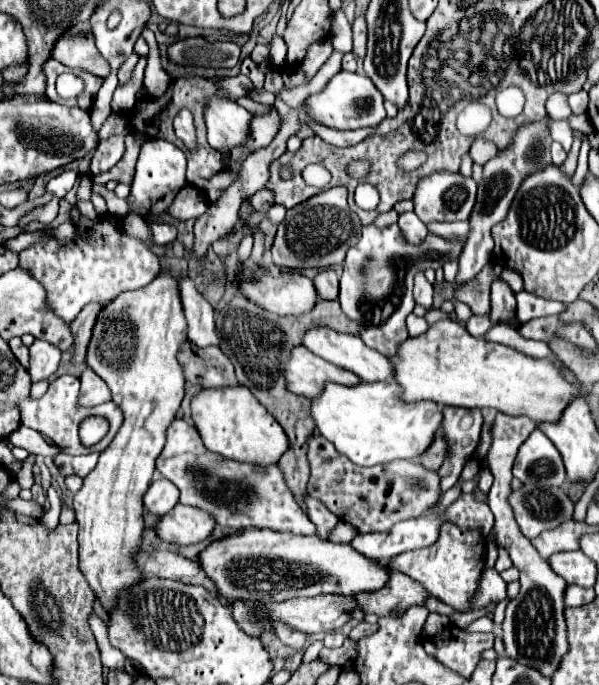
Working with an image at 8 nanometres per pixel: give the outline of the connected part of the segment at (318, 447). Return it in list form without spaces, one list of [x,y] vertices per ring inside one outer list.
[[[318,432],[308,440],[308,462],[310,496],[322,500],[340,520],[352,524],[358,532],[384,532],[400,520],[422,516],[442,494],[436,472],[428,472],[412,460],[392,460],[372,468],[356,466],[346,456],[340,456]]]

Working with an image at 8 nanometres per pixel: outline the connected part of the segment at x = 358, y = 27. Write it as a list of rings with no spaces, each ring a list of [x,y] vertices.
[[[366,10],[356,16],[356,20],[354,20],[354,24],[352,24],[352,32],[354,32],[354,48],[352,48],[352,52],[354,52],[358,58],[364,58],[364,54],[366,54],[366,40],[368,40]]]

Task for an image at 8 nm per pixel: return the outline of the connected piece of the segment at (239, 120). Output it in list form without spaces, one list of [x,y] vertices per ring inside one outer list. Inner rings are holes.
[[[212,96],[204,104],[204,120],[208,128],[208,144],[216,150],[230,150],[248,136],[248,120],[252,114],[240,104]]]

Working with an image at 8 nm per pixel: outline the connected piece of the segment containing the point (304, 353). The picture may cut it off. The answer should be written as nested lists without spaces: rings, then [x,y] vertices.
[[[304,346],[292,348],[290,358],[286,360],[284,366],[284,378],[286,378],[286,388],[290,392],[302,394],[306,398],[318,396],[324,382],[338,382],[344,386],[360,382],[356,374],[314,356]]]

